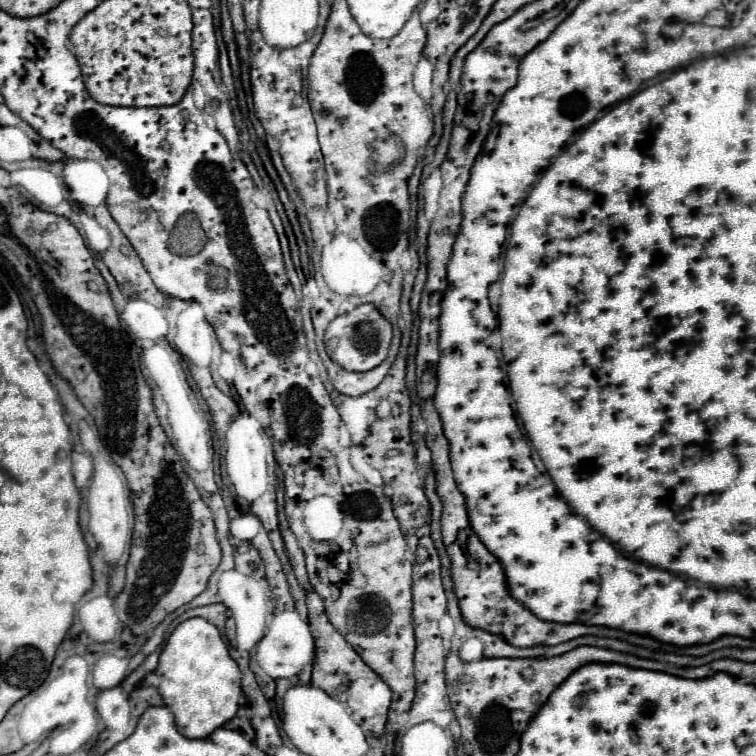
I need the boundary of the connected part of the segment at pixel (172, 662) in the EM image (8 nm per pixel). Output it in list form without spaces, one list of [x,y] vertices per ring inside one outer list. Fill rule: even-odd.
[[[202,617],[186,619],[172,631],[160,653],[156,673],[162,675],[158,691],[164,705],[172,709],[176,729],[188,739],[208,737],[238,711],[238,699],[242,697],[240,669],[230,657],[218,627]]]

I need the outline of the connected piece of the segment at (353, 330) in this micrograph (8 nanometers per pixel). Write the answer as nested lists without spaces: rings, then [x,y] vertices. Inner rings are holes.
[[[370,303],[360,305],[360,307],[356,307],[350,313],[338,315],[328,325],[326,335],[324,335],[326,353],[330,355],[330,359],[334,363],[344,367],[346,371],[370,371],[370,369],[378,367],[388,355],[390,341],[392,341],[392,327],[390,327],[390,323]]]

